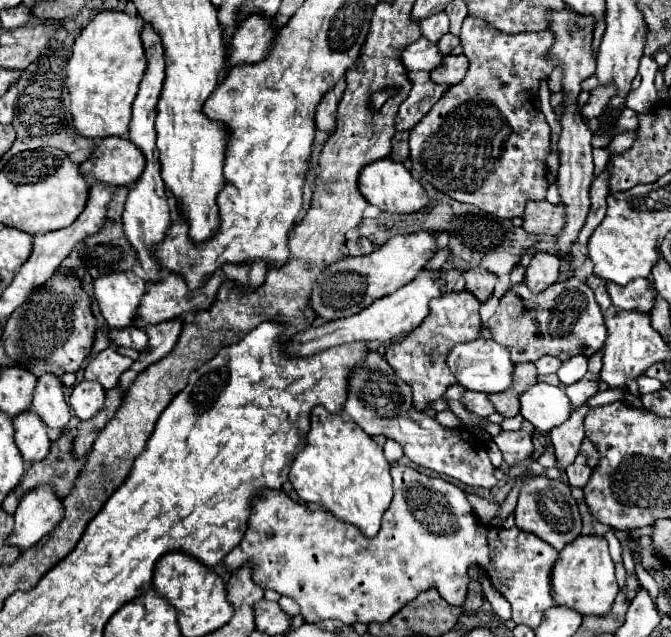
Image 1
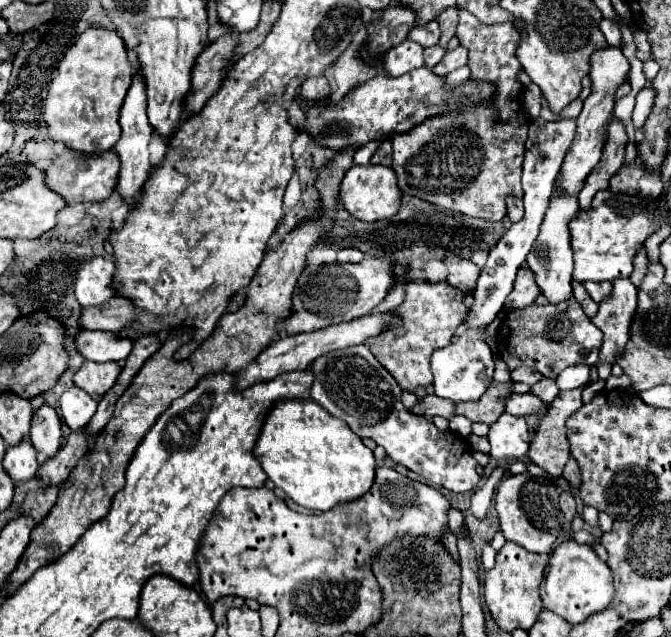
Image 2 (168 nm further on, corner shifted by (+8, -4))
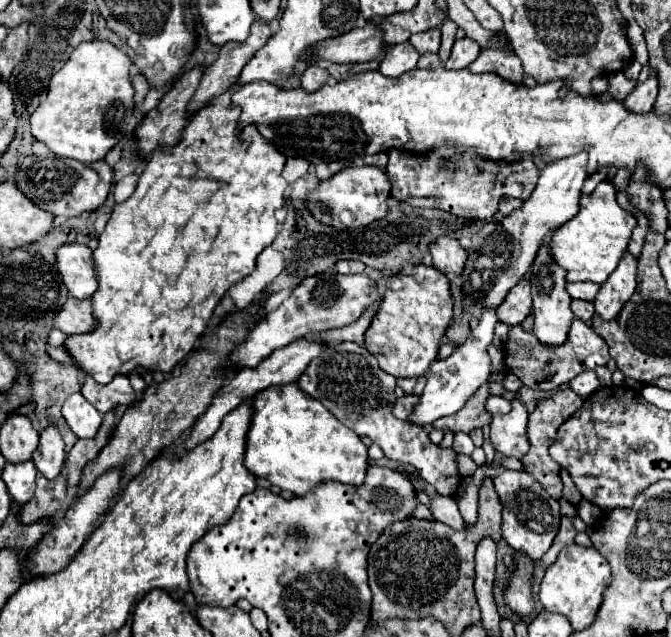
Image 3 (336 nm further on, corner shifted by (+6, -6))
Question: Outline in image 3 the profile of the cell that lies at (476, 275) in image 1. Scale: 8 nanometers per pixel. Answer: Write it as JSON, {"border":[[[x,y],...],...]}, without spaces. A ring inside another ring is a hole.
{"border":[[[439,236],[431,242],[429,252],[433,256],[433,266],[437,270],[441,270],[443,274],[455,274],[459,276],[463,272],[465,260],[467,260],[467,252],[461,248],[461,244],[457,242],[457,238],[453,236]]]}

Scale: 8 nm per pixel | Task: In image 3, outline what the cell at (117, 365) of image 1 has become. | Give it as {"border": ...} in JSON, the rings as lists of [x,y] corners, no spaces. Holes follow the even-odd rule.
{"border":[[[89,374],[85,378],[85,384],[81,388],[81,394],[101,412],[107,414],[111,410],[115,410],[117,406],[129,406],[135,396],[133,396],[133,388],[129,384],[127,376],[117,376],[113,378],[113,382],[109,384],[97,384]]]}

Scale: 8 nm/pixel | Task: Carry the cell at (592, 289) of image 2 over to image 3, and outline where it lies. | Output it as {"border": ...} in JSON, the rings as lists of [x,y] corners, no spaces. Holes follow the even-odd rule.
{"border":[[[575,282],[575,284],[567,284],[567,292],[571,298],[579,298],[579,300],[587,300],[593,302],[595,294],[597,294],[599,286],[593,282]]]}

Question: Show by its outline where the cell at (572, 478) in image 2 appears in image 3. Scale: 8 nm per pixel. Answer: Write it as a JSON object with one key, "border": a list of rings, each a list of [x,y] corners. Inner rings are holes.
{"border":[[[565,470],[561,472],[561,480],[563,480],[563,484],[565,484],[565,488],[563,488],[563,498],[565,498],[567,502],[571,502],[573,506],[577,506],[579,500],[581,500],[581,494],[579,494],[579,490],[575,488],[571,476],[569,476]]]}

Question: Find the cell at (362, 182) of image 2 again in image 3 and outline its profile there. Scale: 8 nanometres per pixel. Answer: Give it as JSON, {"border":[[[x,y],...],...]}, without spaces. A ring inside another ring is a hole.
{"border":[[[351,166],[327,180],[321,180],[319,186],[307,194],[309,212],[323,224],[333,228],[355,228],[367,226],[387,214],[387,198],[389,198],[389,178],[381,168],[375,166]]]}

